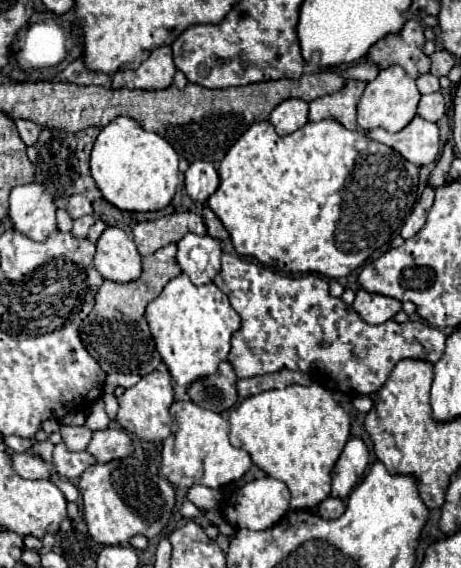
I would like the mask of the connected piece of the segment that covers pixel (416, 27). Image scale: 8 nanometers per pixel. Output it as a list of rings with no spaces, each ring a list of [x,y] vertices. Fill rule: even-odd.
[[[411,19],[403,25],[401,33],[387,35],[377,41],[369,53],[367,61],[377,65],[379,69],[387,69],[391,65],[401,65],[409,77],[417,79],[423,73],[429,73],[431,59],[423,53],[425,37],[423,25],[417,19]]]

